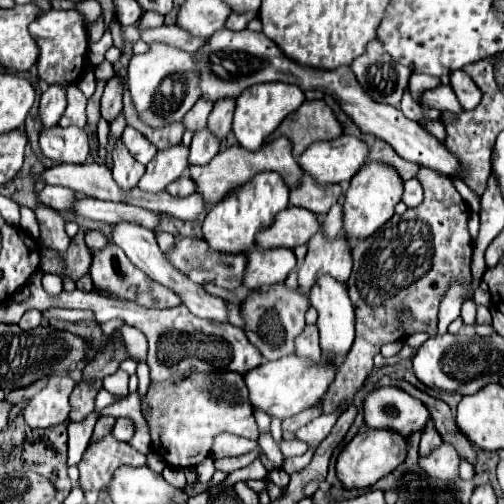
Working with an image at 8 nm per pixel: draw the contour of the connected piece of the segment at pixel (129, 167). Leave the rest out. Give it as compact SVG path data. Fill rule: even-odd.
M121 138L113 146L113 178L123 190L131 190L137 186L139 178L143 176L145 166L137 164L129 150L125 150L125 144Z

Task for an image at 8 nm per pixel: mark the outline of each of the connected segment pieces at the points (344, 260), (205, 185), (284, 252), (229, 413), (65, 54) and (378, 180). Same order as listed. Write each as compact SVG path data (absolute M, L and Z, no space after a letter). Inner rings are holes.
M317 214L319 220L319 232L307 242L307 256L305 262L299 266L299 288L303 294L309 294L311 286L321 274L331 274L337 280L345 282L351 274L353 258L351 258L351 246L343 234L339 234L333 240L327 240L323 234L323 220L325 214Z
M285 136L275 138L273 142L265 144L261 150L255 150L255 152L245 150L243 146L231 146L227 150L219 152L205 166L189 166L189 178L193 178L193 182L197 186L197 194L201 194L201 198L205 198L205 202L209 202L209 206L215 206L217 202L221 202L221 198L229 190L241 186L243 182L249 182L255 174L265 172L265 170L279 172L285 178L285 182L287 182L289 188L293 188L293 186L299 184L299 178L303 176L303 170L297 164L297 160L293 158L293 154L291 154L291 142Z
M271 248L271 250L251 250L251 260L247 264L243 284L249 290L271 286L283 282L287 274L295 268L295 254L291 248Z
M191 374L177 386L149 386L143 396L147 412L143 418L149 426L153 450L173 468L195 468L211 452L213 438L221 432L231 432L249 440L257 440L259 430L249 406L249 392L241 374Z
M49 10L29 24L29 32L41 48L37 58L37 74L47 84L69 86L87 70L87 26L79 10Z
M367 162L353 176L345 192L343 232L347 234L347 238L355 242L359 238L371 236L379 226L383 226L393 216L393 208L401 200L401 196L403 196L403 178L399 176L399 172L391 164L385 164L385 162Z

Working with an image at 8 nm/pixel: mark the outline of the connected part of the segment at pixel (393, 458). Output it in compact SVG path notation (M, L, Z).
M359 430L357 436L341 450L339 458L337 458L337 478L341 480L343 488L351 490L351 488L369 488L373 486L377 480L381 480L383 476L387 476L389 472L393 472L407 454L407 440L393 432L393 430Z

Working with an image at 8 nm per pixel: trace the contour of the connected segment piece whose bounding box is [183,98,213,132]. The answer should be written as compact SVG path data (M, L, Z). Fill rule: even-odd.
M199 98L199 102L195 102L195 106L189 110L189 114L185 114L183 122L189 130L197 132L201 128L205 128L207 124L207 116L213 110L213 102L205 102L205 98Z

